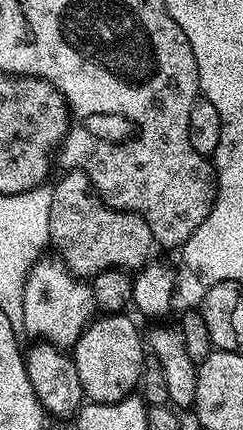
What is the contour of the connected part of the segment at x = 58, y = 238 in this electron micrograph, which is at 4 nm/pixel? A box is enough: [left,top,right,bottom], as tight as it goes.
[49,171,155,279]

